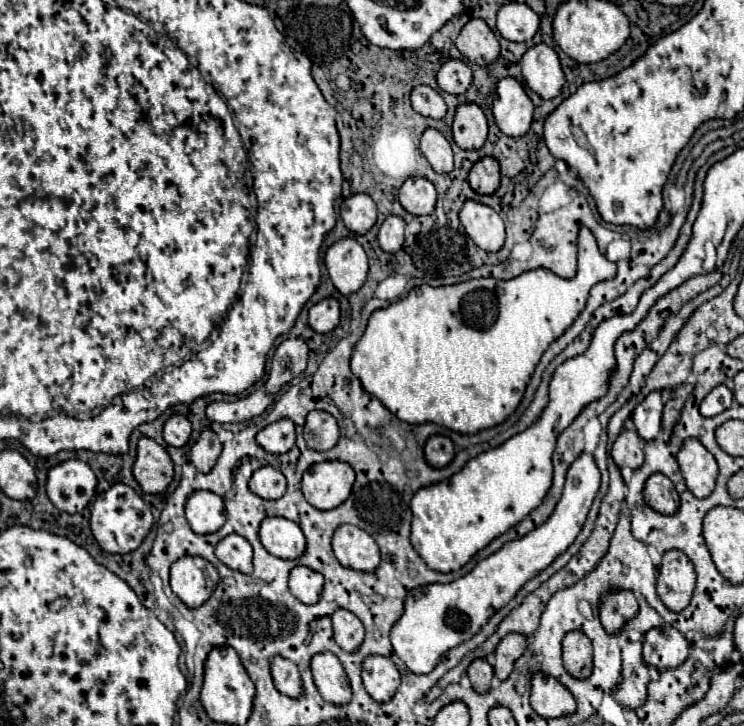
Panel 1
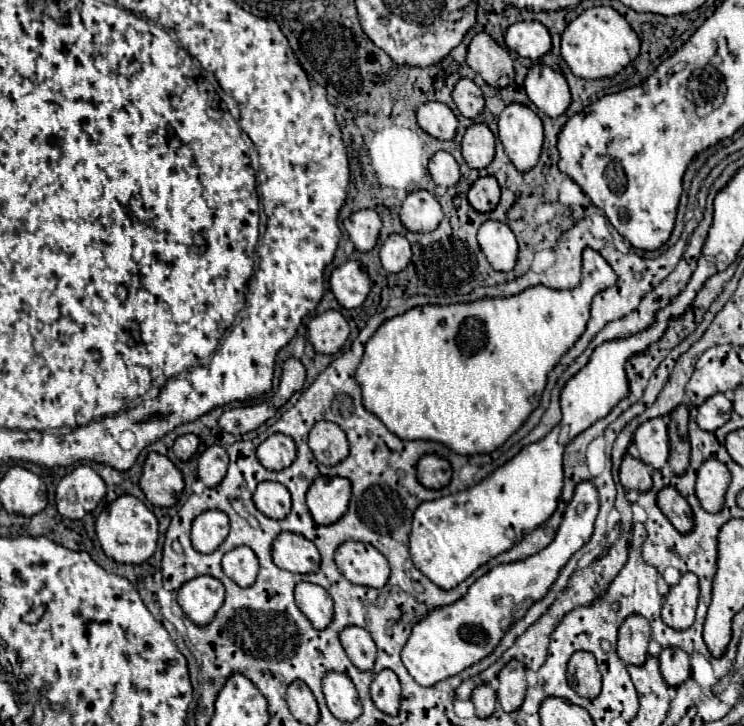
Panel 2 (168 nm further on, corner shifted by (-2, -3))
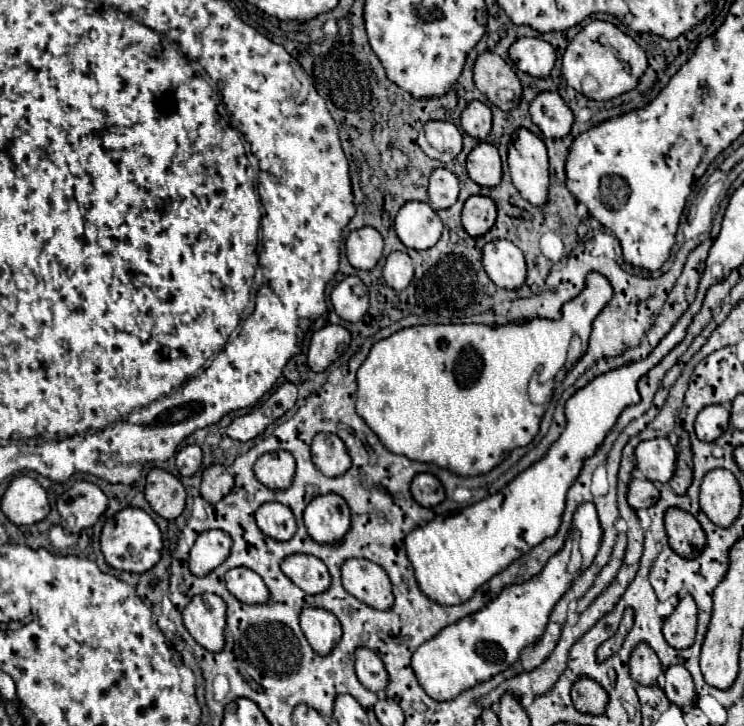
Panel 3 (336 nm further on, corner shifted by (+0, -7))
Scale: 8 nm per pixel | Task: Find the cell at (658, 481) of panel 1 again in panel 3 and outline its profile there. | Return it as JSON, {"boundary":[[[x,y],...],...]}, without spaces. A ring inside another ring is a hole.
{"boundary":[[[669,508],[665,512],[665,528],[671,548],[681,556],[695,558],[695,554],[703,550],[705,532],[689,512],[681,508]]]}

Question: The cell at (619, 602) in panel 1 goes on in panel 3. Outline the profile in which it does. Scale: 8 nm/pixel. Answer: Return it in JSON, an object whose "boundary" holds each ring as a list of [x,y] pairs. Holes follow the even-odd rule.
{"boundary":[[[639,642],[637,648],[633,648],[629,656],[629,674],[639,684],[645,684],[645,686],[657,684],[657,678],[661,674],[661,664],[655,652],[649,648],[649,644]]]}

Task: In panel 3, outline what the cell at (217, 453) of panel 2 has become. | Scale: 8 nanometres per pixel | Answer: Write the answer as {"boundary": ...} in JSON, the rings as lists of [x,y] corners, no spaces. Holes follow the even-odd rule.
{"boundary":[[[211,464],[209,468],[205,468],[203,472],[203,480],[201,480],[201,496],[215,504],[217,500],[221,500],[225,494],[229,494],[229,490],[233,488],[233,474],[221,466],[221,464]]]}

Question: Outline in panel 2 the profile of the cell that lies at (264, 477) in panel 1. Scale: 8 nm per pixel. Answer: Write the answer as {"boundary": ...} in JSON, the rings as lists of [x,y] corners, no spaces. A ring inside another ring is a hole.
{"boundary":[[[263,482],[257,486],[253,502],[261,514],[281,520],[291,512],[291,494],[279,482]]]}

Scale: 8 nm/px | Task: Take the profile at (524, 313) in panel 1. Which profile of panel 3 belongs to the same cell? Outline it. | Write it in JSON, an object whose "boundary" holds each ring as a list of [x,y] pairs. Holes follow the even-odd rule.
{"boundary":[[[589,272],[587,274],[587,282],[585,282],[585,288],[581,290],[579,296],[575,296],[573,300],[569,300],[567,304],[563,304],[561,308],[561,320],[521,320],[521,324],[427,324],[427,326],[409,326],[409,328],[403,328],[395,334],[391,334],[389,338],[383,338],[379,340],[367,360],[361,364],[361,368],[357,370],[357,384],[359,384],[359,390],[357,390],[357,414],[367,422],[367,426],[379,436],[379,440],[395,454],[403,454],[411,460],[419,460],[419,462],[433,462],[441,468],[447,468],[459,476],[475,476],[475,474],[485,474],[489,472],[491,468],[495,468],[501,460],[505,460],[509,456],[509,452],[513,448],[519,448],[519,446],[527,446],[537,430],[539,430],[539,422],[541,422],[541,416],[545,412],[545,406],[535,406],[529,402],[529,396],[527,396],[527,384],[533,376],[539,378],[539,382],[561,382],[567,374],[567,350],[569,350],[569,342],[571,342],[571,336],[577,334],[583,342],[583,348],[587,346],[587,340],[589,340],[589,334],[591,334],[591,322],[597,318],[597,314],[605,308],[605,304],[611,300],[613,296],[613,288],[609,284],[609,280],[605,276],[601,276],[599,272]]]}

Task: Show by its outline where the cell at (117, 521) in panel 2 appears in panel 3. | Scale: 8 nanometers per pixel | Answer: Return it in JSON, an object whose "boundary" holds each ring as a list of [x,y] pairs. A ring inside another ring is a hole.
{"boundary":[[[123,508],[113,518],[109,518],[101,530],[101,552],[111,568],[127,570],[143,574],[151,570],[159,558],[161,558],[163,538],[159,526],[153,522],[153,518],[141,510],[141,508]]]}

